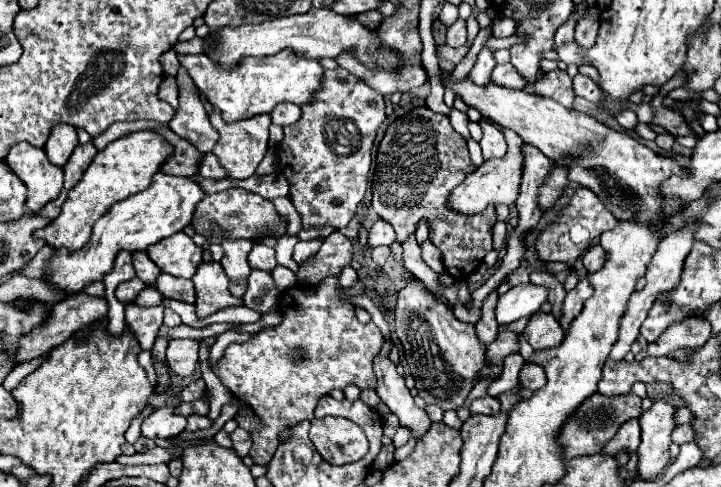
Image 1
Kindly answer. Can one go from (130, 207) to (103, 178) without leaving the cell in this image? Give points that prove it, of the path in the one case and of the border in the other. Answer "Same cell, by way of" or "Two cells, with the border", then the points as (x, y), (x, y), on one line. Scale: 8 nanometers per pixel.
Two cells, with the border (89, 243), (93, 226), (97, 223), (97, 220), (105, 216), (113, 204), (122, 202), (125, 198), (146, 190), (151, 185), (154, 175), (160, 171)

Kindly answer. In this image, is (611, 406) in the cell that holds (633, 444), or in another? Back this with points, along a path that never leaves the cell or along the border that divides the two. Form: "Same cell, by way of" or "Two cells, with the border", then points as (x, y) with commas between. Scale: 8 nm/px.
Two cells, with the border (601, 453), (606, 443), (611, 440), (625, 422), (633, 418), (639, 419)

